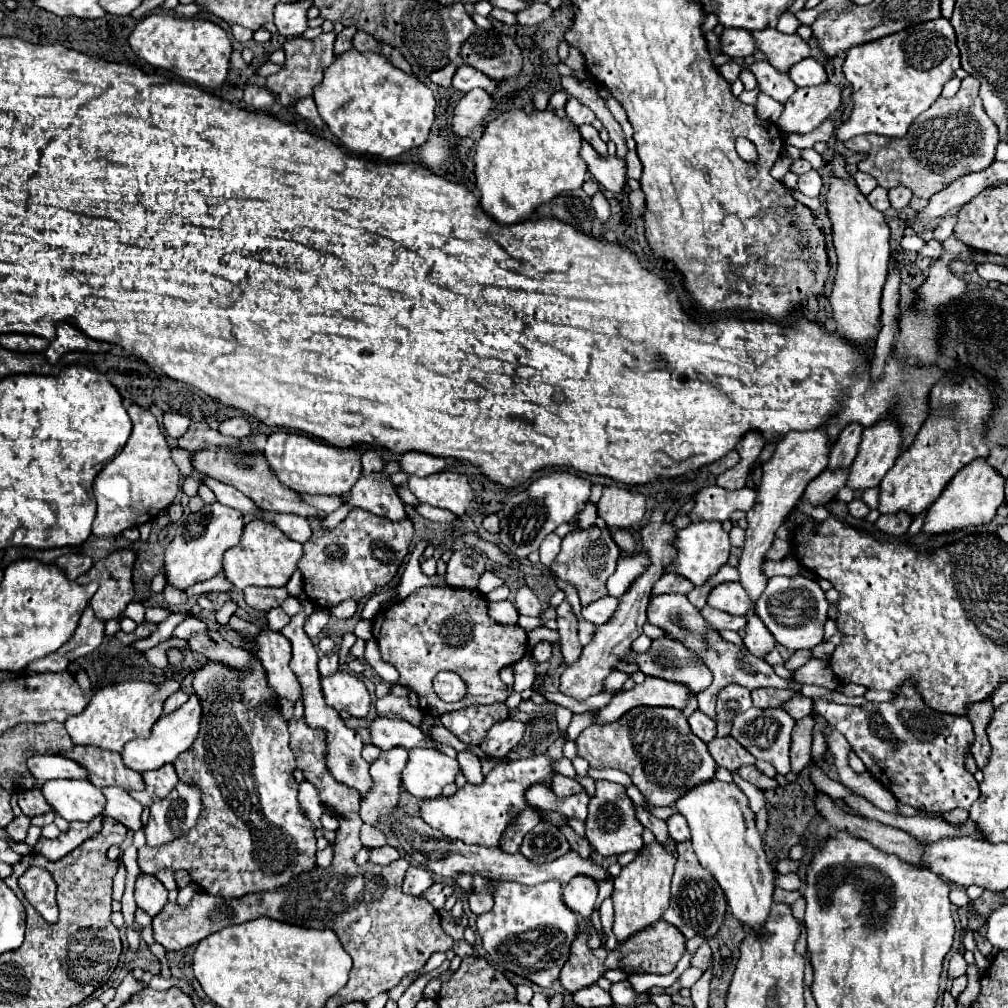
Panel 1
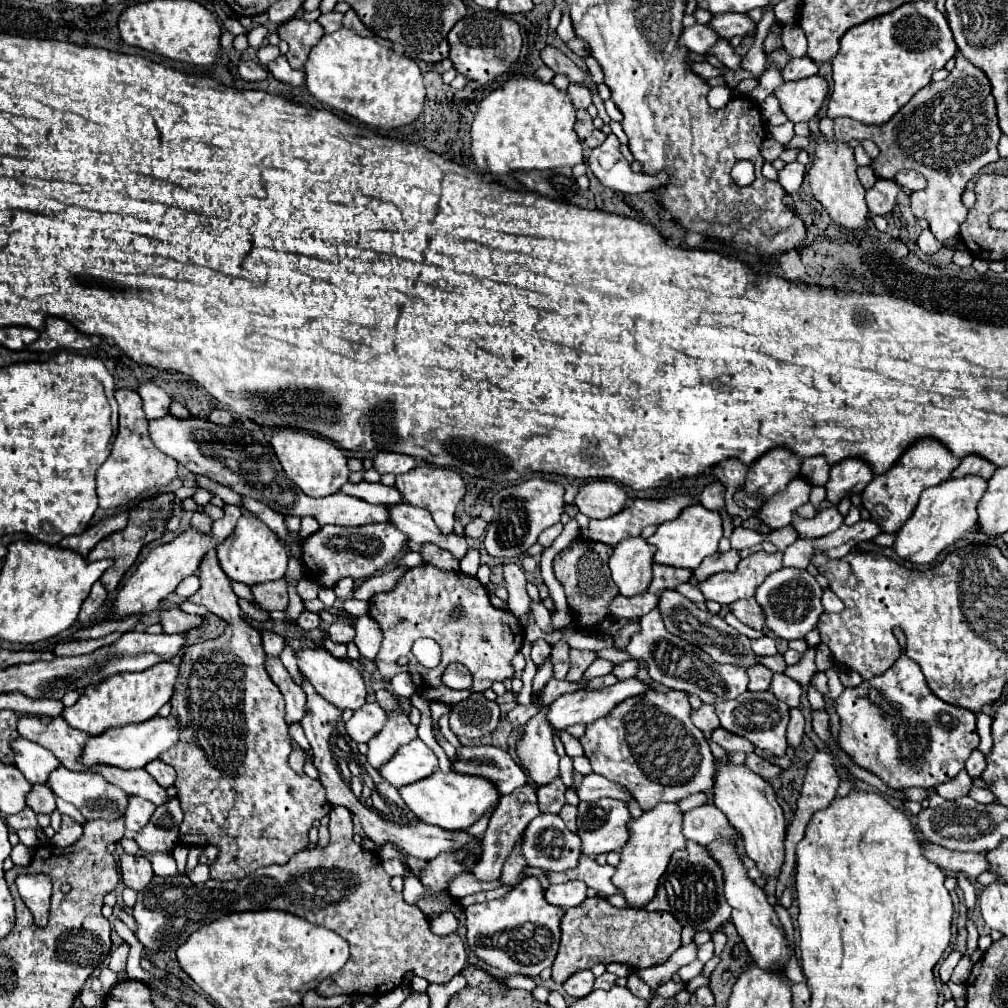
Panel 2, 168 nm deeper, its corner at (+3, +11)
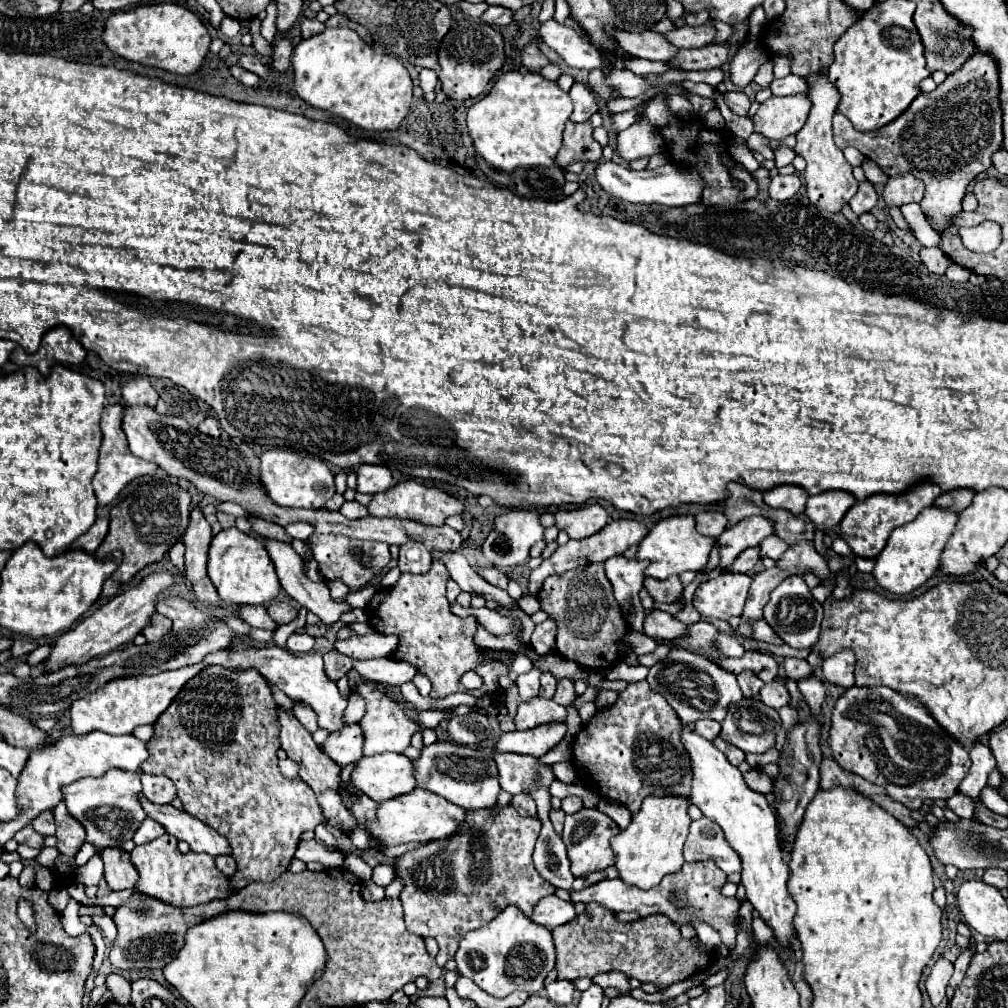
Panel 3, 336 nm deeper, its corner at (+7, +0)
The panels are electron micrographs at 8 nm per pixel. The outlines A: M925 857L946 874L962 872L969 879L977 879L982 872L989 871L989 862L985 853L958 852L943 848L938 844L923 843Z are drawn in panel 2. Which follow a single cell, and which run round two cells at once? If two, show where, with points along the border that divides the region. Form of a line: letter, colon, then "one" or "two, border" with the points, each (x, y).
A: one

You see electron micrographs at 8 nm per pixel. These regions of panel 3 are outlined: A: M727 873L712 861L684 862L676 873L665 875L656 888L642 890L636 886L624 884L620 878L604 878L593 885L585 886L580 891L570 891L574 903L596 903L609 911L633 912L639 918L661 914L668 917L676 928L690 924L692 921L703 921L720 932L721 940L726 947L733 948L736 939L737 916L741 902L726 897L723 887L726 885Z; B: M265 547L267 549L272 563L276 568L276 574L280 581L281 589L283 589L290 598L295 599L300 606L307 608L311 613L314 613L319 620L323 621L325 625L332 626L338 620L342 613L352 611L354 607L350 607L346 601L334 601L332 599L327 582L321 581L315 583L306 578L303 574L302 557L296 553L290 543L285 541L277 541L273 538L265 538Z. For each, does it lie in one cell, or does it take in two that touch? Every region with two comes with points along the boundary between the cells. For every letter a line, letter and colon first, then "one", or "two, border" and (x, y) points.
A: one
B: one

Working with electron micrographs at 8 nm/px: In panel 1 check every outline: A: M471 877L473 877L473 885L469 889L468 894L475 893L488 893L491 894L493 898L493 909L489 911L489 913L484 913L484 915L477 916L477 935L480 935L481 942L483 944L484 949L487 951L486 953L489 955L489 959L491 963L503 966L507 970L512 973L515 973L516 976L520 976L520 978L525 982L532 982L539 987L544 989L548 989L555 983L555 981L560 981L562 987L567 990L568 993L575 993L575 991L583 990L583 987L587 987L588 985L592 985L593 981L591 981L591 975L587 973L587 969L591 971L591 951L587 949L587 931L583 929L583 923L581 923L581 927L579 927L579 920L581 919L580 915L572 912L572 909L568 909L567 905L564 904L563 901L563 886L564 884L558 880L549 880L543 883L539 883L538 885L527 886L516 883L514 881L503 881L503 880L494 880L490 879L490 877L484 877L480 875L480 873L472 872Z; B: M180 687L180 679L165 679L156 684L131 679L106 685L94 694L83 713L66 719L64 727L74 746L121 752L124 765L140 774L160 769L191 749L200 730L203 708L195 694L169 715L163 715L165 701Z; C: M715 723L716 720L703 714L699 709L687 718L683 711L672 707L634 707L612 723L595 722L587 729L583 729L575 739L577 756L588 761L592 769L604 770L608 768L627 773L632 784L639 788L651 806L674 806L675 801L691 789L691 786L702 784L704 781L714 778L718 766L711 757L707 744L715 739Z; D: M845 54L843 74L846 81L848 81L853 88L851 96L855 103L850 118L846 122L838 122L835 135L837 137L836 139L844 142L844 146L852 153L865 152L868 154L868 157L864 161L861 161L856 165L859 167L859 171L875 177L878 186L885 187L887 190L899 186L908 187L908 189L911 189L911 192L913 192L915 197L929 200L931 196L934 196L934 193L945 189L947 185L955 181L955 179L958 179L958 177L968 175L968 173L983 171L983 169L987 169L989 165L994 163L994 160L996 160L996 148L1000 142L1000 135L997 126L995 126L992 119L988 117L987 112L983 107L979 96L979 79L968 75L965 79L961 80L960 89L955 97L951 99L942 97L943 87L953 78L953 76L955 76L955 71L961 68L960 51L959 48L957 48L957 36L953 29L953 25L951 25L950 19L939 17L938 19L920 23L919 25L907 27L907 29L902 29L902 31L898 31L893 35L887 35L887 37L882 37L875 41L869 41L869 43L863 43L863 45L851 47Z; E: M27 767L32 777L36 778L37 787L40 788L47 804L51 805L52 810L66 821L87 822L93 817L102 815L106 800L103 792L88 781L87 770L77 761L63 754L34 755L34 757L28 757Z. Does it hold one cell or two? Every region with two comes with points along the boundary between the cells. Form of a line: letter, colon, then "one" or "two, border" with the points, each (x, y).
A: two, border (579, 927), (577, 936), (570, 945), (569, 955), (558, 974), (558, 980)
B: two, border (162, 714), (153, 723), (146, 738), (130, 740), (122, 748), (122, 752)
C: two, border (688, 718), (689, 727), (706, 744)
D: two, border (941, 96), (926, 108), (900, 137), (866, 133), (853, 136), (844, 142)
E: two, border (87, 780), (50, 778), (39, 787)

